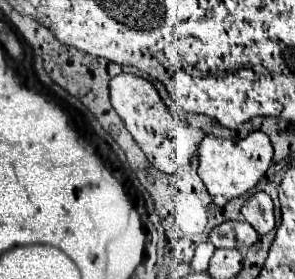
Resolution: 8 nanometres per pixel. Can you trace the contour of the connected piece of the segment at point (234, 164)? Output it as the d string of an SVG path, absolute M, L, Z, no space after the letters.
M253 131L249 133L249 137L245 139L219 139L213 135L207 135L201 145L199 145L199 177L205 183L213 203L217 207L223 207L225 203L229 203L231 199L243 195L245 191L249 191L251 187L257 185L257 181L265 175L265 171L271 165L273 159L273 145L269 141L269 137L261 131Z

